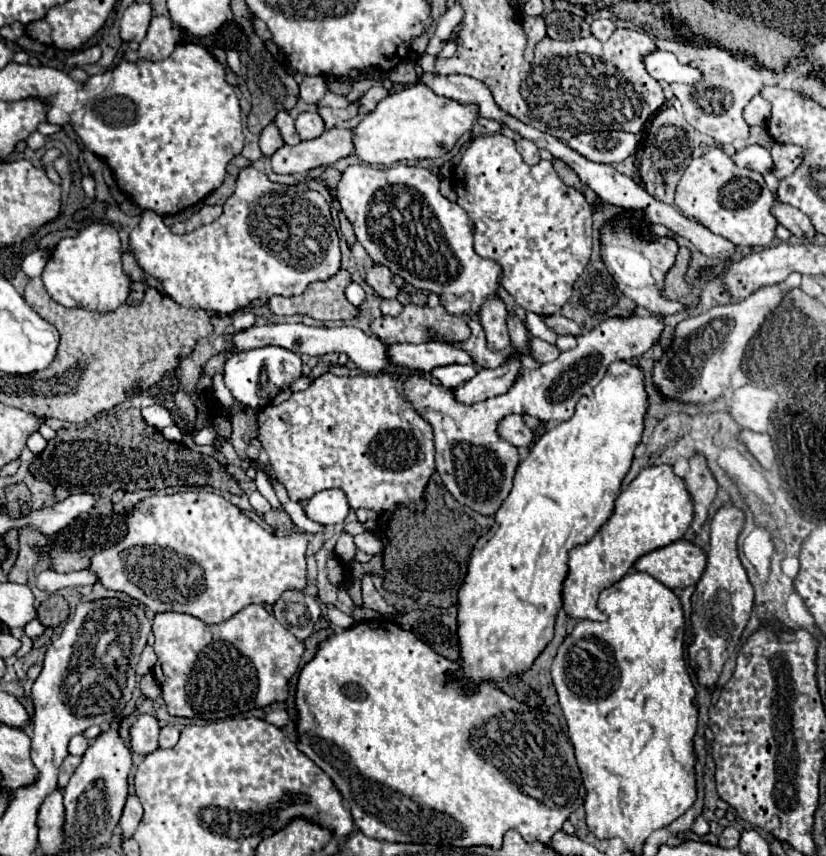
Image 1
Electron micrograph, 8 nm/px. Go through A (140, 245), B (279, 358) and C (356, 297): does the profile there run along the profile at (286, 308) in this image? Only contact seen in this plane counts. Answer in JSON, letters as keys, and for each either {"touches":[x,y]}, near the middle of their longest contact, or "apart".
{"A":{"touches":[305,289]},"B":"apart","C":{"touches":[346,296]}}

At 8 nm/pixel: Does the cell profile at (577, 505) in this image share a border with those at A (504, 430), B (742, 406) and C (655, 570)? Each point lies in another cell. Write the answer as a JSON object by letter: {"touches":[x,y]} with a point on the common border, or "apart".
{"A":{"touches":[533,441]},"B":"apart","C":"apart"}

